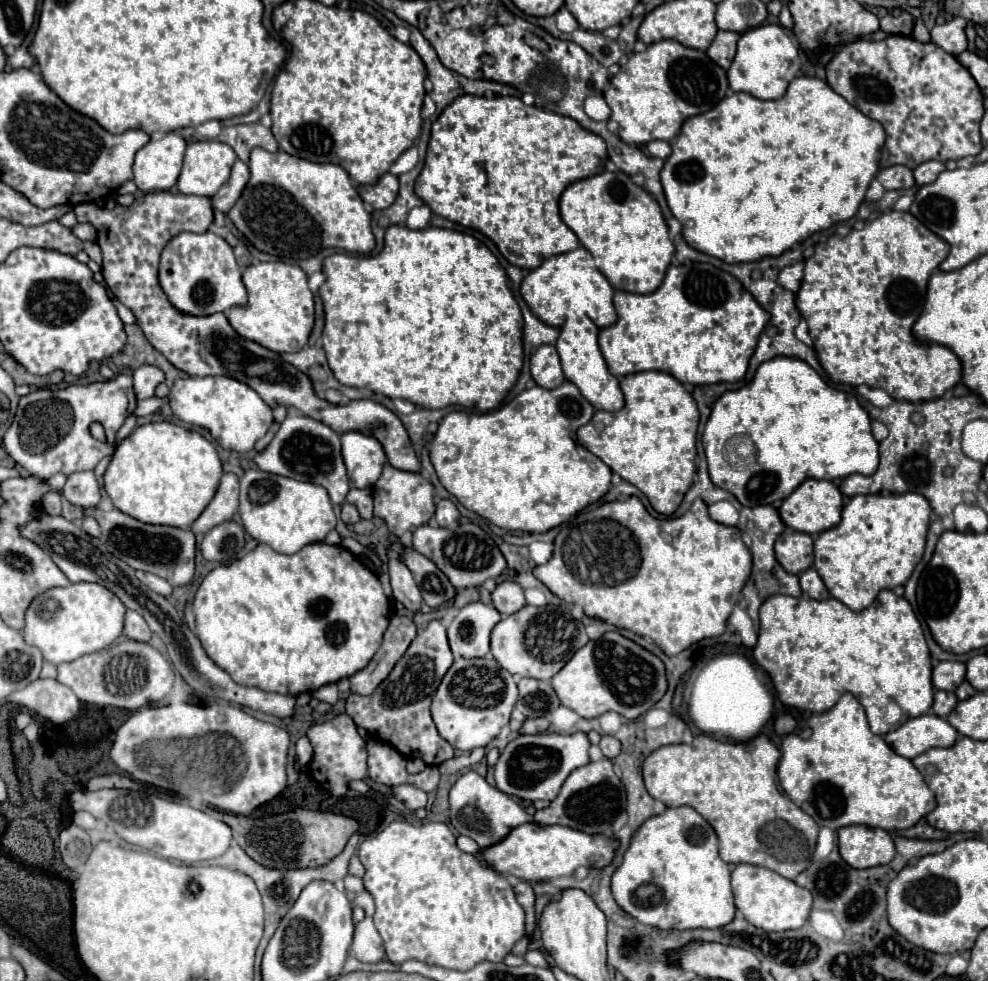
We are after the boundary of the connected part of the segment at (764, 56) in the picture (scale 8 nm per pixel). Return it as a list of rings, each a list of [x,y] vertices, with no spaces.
[[[762,24],[740,36],[736,56],[728,68],[728,82],[734,92],[746,92],[760,100],[774,100],[784,96],[790,80],[800,70],[800,64],[796,40],[778,24]]]

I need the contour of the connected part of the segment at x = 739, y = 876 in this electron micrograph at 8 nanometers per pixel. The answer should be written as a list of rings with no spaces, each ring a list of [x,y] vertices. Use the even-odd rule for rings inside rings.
[[[729,864],[731,868],[731,888],[736,904],[736,916],[750,920],[756,928],[766,932],[782,932],[800,928],[812,906],[812,894],[806,888],[796,886],[792,880],[776,874],[774,870],[754,866],[754,864]]]

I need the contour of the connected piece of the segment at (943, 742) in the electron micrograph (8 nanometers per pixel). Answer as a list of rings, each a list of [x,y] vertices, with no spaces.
[[[934,714],[910,718],[900,728],[884,736],[884,740],[892,746],[892,750],[908,760],[936,746],[948,748],[956,742],[956,738],[958,732],[944,718]]]

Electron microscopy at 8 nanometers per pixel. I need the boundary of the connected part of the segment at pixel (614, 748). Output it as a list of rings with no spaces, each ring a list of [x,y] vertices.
[[[602,736],[598,746],[600,746],[604,758],[608,758],[608,760],[612,760],[612,758],[616,758],[620,754],[620,742],[614,736]]]

